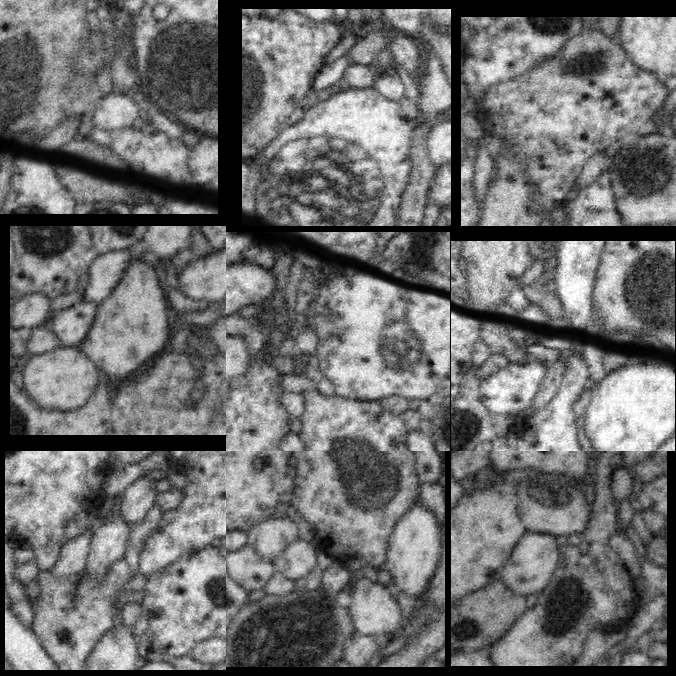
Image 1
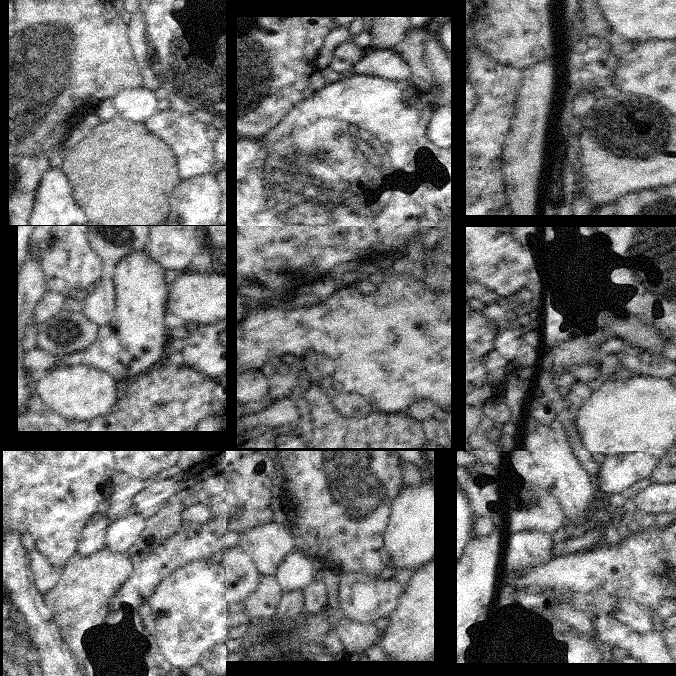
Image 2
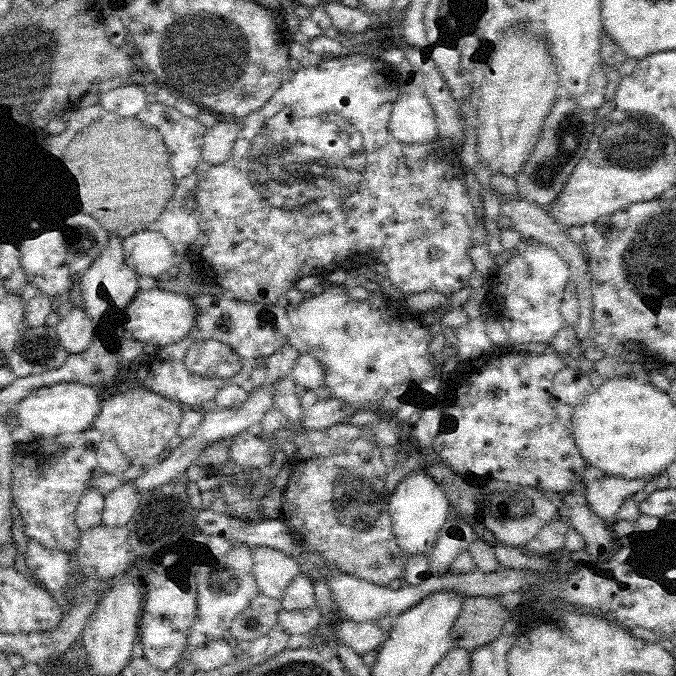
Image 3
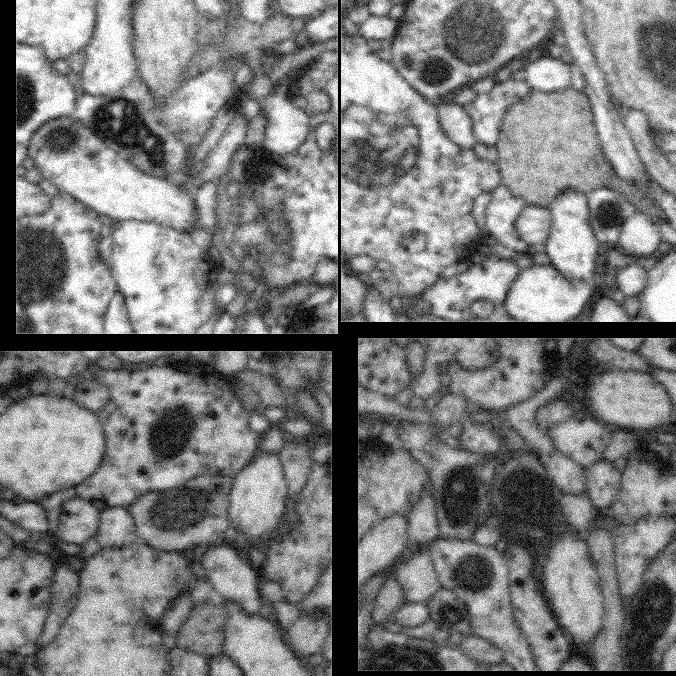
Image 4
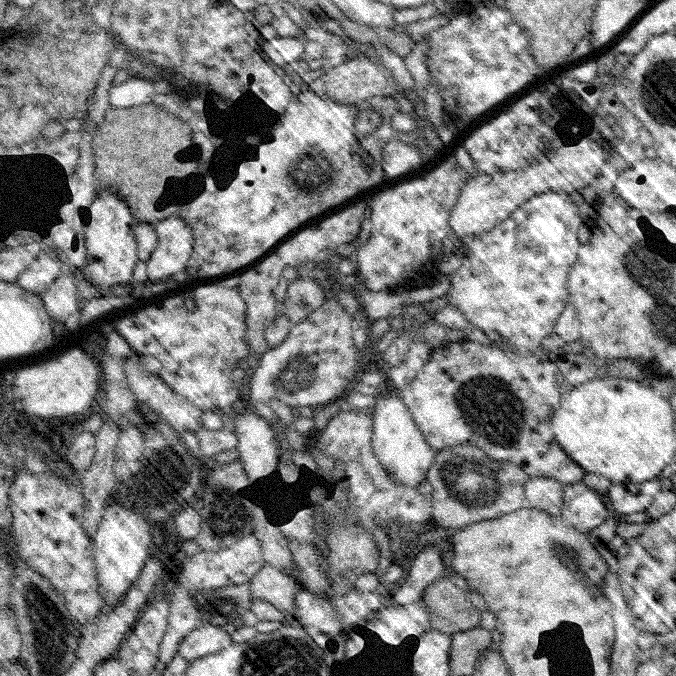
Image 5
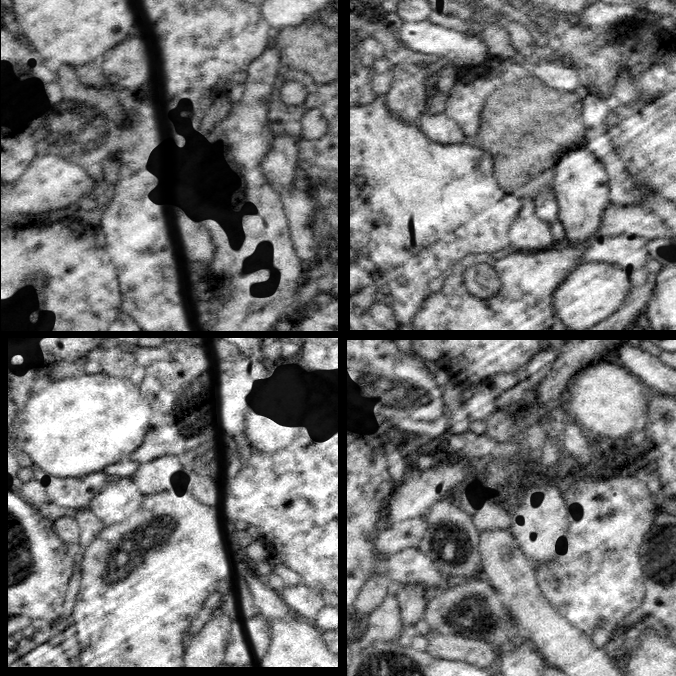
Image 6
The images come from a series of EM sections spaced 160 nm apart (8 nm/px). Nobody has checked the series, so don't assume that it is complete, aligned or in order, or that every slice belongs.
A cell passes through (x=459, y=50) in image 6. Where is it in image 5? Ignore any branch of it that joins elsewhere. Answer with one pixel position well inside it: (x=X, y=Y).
(x=284, y=52)

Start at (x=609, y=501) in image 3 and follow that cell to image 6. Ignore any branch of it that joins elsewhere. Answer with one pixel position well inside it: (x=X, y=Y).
(x=116, y=501)

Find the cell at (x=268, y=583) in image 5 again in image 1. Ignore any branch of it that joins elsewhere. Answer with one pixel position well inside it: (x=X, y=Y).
(x=271, y=538)

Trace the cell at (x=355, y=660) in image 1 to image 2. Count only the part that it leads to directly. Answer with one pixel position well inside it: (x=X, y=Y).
(x=355, y=638)

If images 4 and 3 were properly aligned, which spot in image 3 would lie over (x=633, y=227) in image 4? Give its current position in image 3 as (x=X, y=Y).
(x=44, y=244)

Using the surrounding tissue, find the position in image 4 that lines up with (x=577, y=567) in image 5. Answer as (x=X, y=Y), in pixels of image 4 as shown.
(x=89, y=584)

